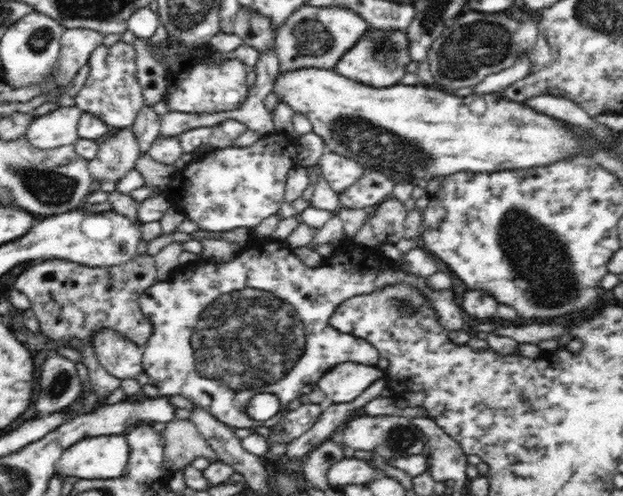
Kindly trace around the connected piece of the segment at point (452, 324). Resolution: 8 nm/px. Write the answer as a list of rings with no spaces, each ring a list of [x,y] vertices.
[[[451,289],[430,290],[428,301],[432,304],[434,311],[439,315],[441,325],[449,331],[463,329],[463,309],[455,301],[455,293]]]

